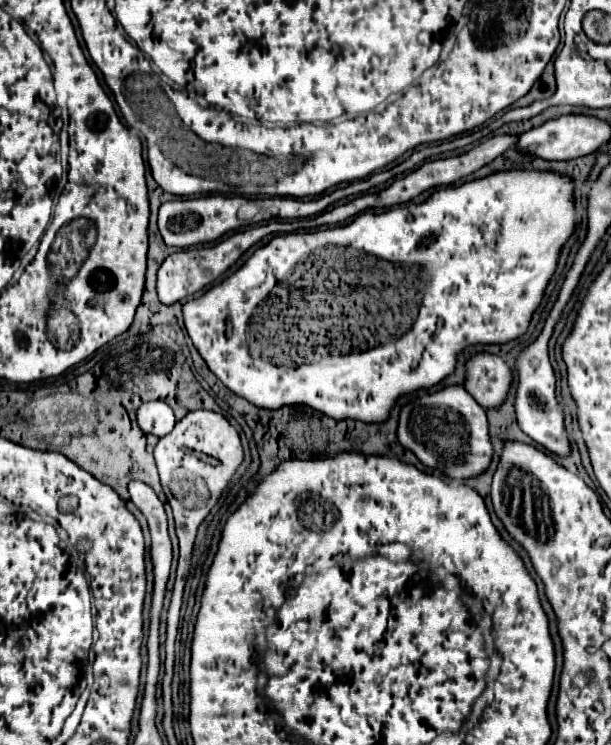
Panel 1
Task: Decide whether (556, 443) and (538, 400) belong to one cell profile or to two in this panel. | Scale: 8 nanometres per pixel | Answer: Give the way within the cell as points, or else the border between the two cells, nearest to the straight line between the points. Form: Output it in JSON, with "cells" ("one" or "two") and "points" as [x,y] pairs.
{"cells":"one","points":[[548,439]]}

